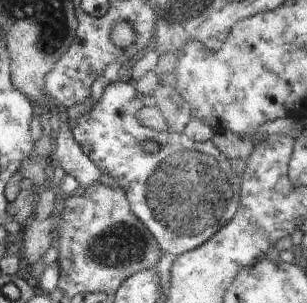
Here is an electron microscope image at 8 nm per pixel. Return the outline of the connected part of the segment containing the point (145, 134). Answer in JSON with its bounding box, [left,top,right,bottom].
[70,82,241,256]

